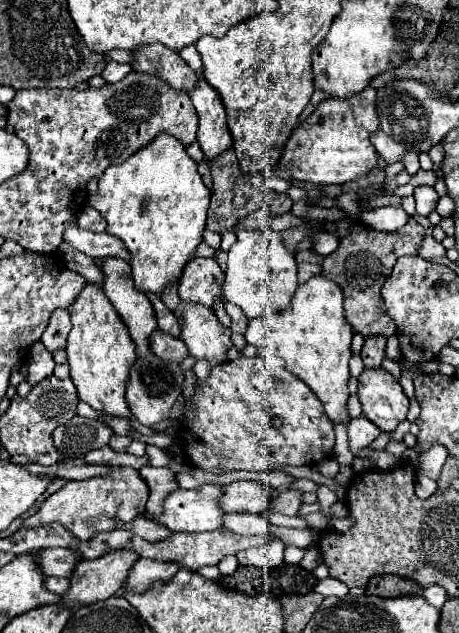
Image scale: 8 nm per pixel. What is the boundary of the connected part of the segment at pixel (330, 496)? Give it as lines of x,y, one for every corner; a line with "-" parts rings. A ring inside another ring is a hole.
318,485
316,495
318,495
318,503
320,503
320,507
322,507
320,511
322,511
326,517
330,517
330,505
338,501
338,491
332,489
332,487
328,487
328,485

